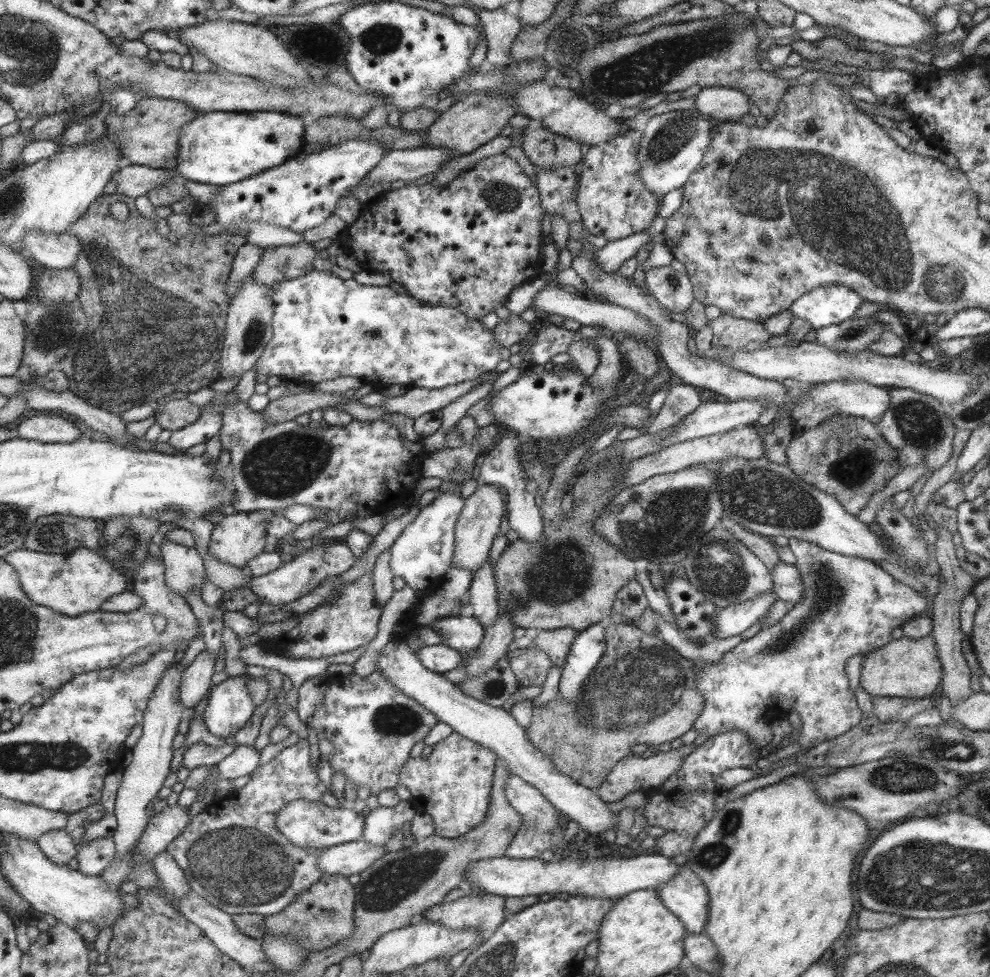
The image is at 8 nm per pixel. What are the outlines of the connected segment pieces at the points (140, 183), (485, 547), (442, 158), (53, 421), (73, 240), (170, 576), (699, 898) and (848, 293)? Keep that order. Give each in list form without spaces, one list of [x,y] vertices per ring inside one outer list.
[[[125,163],[119,171],[115,172],[113,182],[117,182],[117,192],[134,199],[155,190],[155,187],[165,185],[169,178],[171,176],[167,169]]]
[[[477,485],[475,491],[465,499],[459,517],[455,521],[453,557],[451,566],[475,572],[488,558],[493,539],[498,535],[499,523],[503,514],[503,502],[497,487]]]
[[[409,148],[405,150],[387,150],[382,162],[367,174],[362,182],[369,184],[383,184],[394,180],[411,181],[425,176],[436,174],[445,163],[454,159],[455,154],[447,148]]]
[[[53,412],[25,419],[16,428],[17,436],[37,440],[45,444],[69,443],[79,440],[84,434],[73,421],[55,416]]]
[[[31,230],[25,236],[23,251],[37,260],[43,267],[67,270],[72,268],[81,254],[79,237],[69,233],[53,234]]]
[[[163,538],[161,540],[160,555],[166,568],[166,582],[171,592],[185,597],[186,592],[197,590],[200,592],[205,571],[203,559],[194,547],[185,547]]]
[[[681,865],[676,874],[655,889],[659,900],[686,926],[687,933],[699,934],[710,918],[710,894],[692,870]]]
[[[843,284],[815,288],[801,295],[788,308],[795,318],[803,318],[815,331],[849,320],[861,304],[861,296]]]

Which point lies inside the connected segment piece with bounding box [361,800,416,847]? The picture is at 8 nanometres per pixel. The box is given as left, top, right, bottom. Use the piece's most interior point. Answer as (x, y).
(380, 823)

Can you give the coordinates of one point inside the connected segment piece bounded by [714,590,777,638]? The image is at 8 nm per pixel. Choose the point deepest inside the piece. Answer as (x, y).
(730, 621)

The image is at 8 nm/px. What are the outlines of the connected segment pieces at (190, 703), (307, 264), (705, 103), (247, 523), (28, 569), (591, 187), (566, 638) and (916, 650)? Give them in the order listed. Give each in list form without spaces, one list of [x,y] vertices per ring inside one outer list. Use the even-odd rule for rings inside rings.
[[[207,650],[199,652],[195,660],[183,669],[182,678],[179,679],[179,700],[183,708],[193,708],[205,696],[207,689],[211,688],[211,674],[215,658]]]
[[[305,241],[291,246],[266,247],[251,275],[263,286],[294,279],[312,270],[315,254],[312,244]]]
[[[707,87],[696,94],[693,108],[715,121],[740,122],[750,105],[747,96],[731,87]]]
[[[228,511],[223,518],[213,523],[213,530],[209,539],[209,554],[213,554],[215,560],[219,560],[219,562],[243,568],[245,560],[261,553],[265,548],[265,543],[270,540],[267,530],[265,530],[267,513],[275,515],[281,512],[251,511],[239,513]]]
[[[23,548],[5,558],[19,572],[23,590],[35,604],[55,609],[65,616],[77,617],[102,610],[107,599],[129,590],[127,575],[98,550],[78,548],[70,553],[54,555]]]
[[[629,125],[612,140],[589,146],[579,167],[578,209],[582,226],[595,236],[614,241],[646,230],[655,218],[657,200],[647,194],[642,182],[642,164],[638,160],[642,132]]]
[[[571,628],[540,631],[533,637],[531,645],[535,646],[537,650],[545,652],[552,665],[561,667],[565,663],[565,657],[567,657],[567,651],[569,651],[569,645],[571,645],[575,633],[577,631]]]
[[[931,634],[911,640],[900,637],[885,647],[867,653],[861,661],[860,686],[871,697],[922,699],[938,691],[942,682],[942,662],[938,658],[938,646]]]

